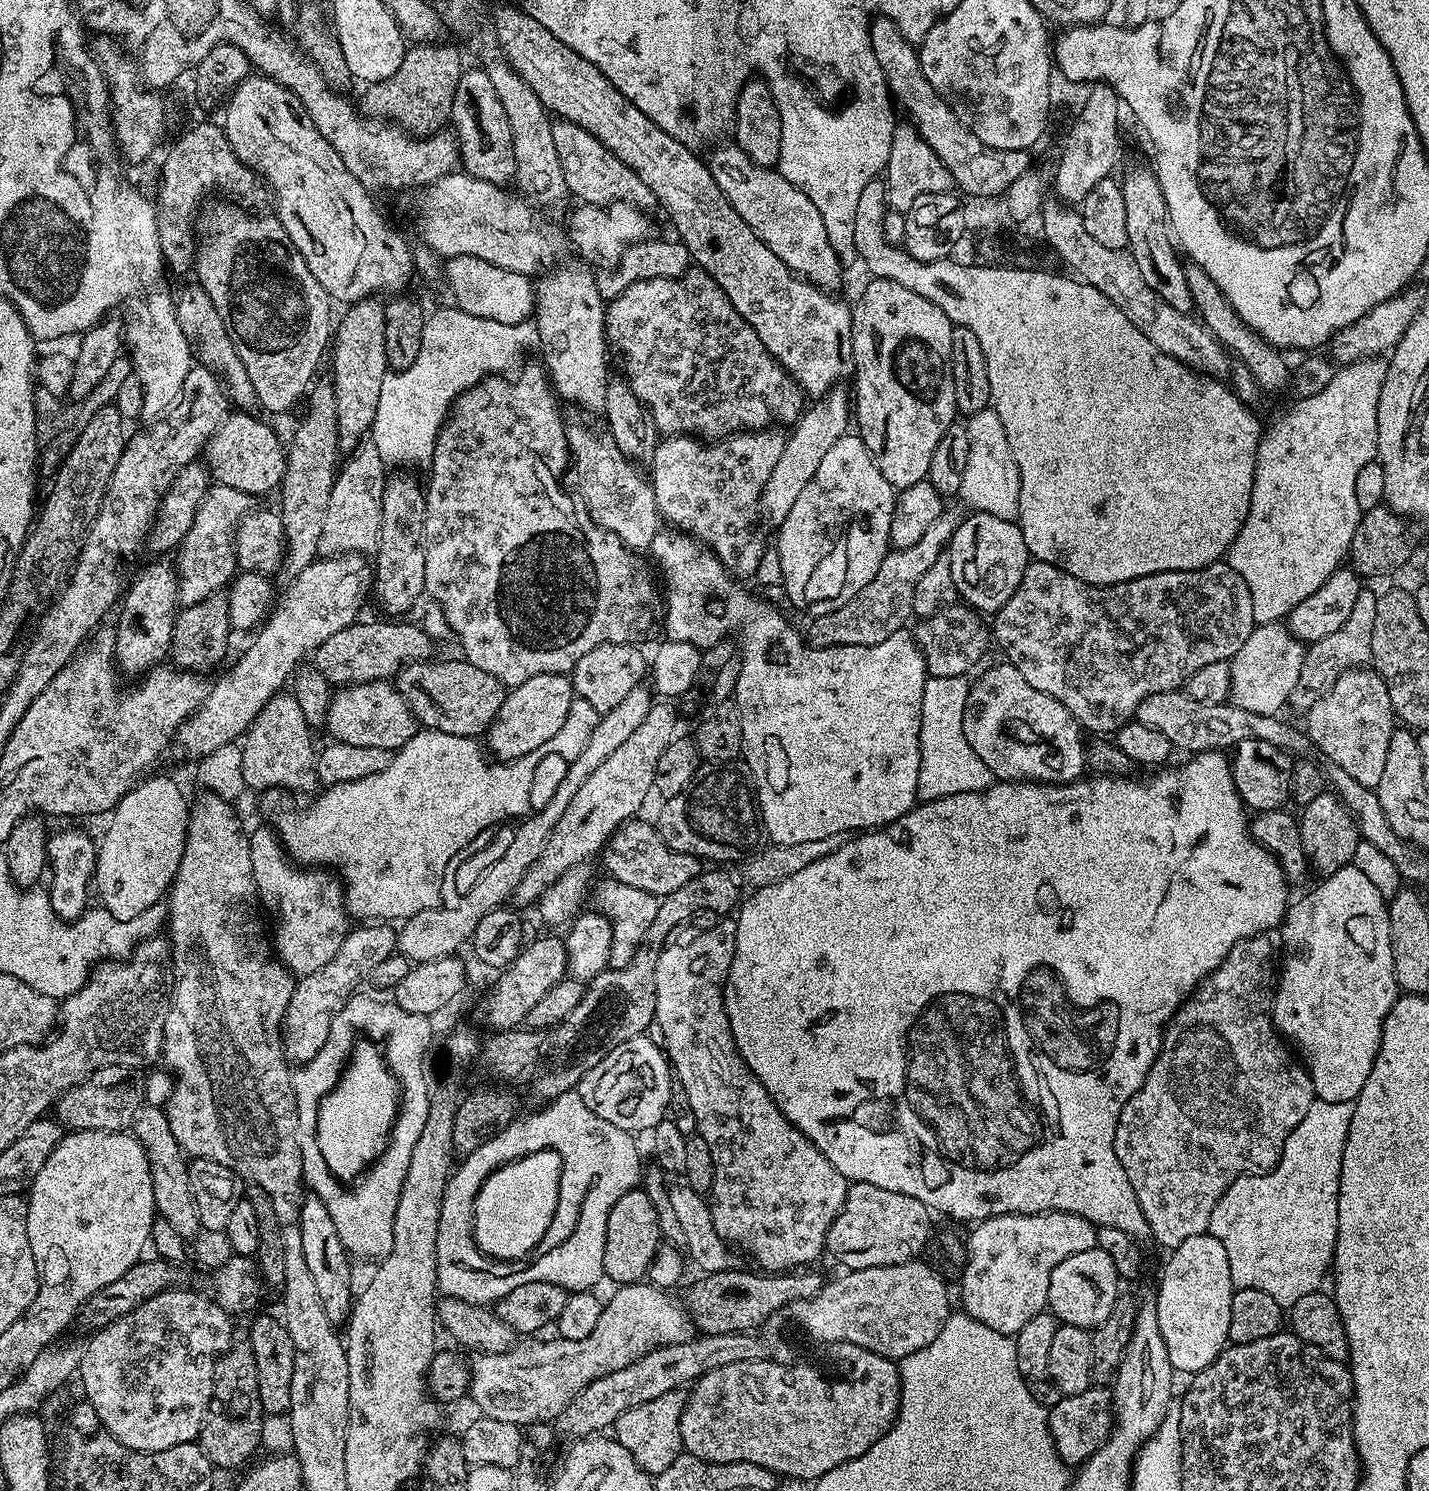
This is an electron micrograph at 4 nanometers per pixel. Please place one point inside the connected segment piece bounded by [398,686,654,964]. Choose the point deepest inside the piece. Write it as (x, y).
(433, 933)

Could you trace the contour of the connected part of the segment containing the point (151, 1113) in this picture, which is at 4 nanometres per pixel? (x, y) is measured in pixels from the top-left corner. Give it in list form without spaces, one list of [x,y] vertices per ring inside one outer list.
[[[145,1103],[136,1113],[134,1135],[148,1154],[150,1178],[154,1186],[154,1202],[158,1215],[166,1218],[166,1222],[173,1224],[178,1234],[186,1238],[195,1237],[201,1230],[201,1226],[190,1190],[189,1161],[182,1155],[181,1146],[174,1138],[174,1130],[170,1130],[167,1111],[163,1107]]]

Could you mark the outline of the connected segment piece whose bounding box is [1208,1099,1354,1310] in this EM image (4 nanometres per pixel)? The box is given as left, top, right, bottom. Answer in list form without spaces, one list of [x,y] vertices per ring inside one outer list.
[[[1315,1099],[1306,1110],[1306,1118],[1294,1126],[1286,1146],[1271,1172],[1238,1176],[1218,1198],[1214,1214],[1210,1214],[1208,1232],[1226,1246],[1226,1262],[1230,1262],[1233,1289],[1253,1288],[1270,1294],[1281,1309],[1292,1307],[1305,1294],[1321,1291],[1324,1275],[1329,1275],[1332,1255],[1338,1238],[1338,1186],[1342,1174],[1342,1154],[1346,1150],[1346,1134],[1350,1134],[1350,1118],[1354,1118],[1353,1102],[1326,1102]]]

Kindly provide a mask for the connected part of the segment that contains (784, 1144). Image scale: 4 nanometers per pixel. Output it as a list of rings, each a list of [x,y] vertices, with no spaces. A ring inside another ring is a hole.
[[[720,918],[717,920],[720,920],[717,924],[712,924],[709,928],[702,929],[697,936],[690,937],[685,944],[669,943],[664,951],[661,952],[658,958],[656,973],[654,974],[654,986],[656,987],[656,1019],[654,1024],[657,1029],[660,1027],[660,1032],[664,1035],[662,1048],[668,1057],[668,1063],[674,1073],[674,1078],[678,1082],[682,1082],[686,1098],[689,1099],[690,1110],[693,1111],[694,1118],[696,1119],[696,1132],[704,1139],[706,1146],[710,1150],[712,1186],[707,1202],[710,1218],[714,1222],[714,1230],[718,1230],[718,1234],[725,1242],[744,1244],[745,1248],[750,1250],[753,1258],[761,1264],[759,1267],[765,1273],[780,1274],[785,1271],[784,1266],[790,1262],[798,1262],[800,1264],[797,1265],[808,1266],[811,1265],[808,1263],[816,1259],[820,1252],[822,1254],[825,1251],[828,1243],[828,1230],[846,1202],[850,1181],[842,1174],[838,1174],[838,1170],[834,1168],[830,1158],[826,1158],[826,1154],[822,1154],[822,1150],[818,1150],[818,1146],[814,1146],[814,1142],[808,1140],[802,1130],[795,1128],[784,1117],[782,1110],[778,1110],[778,1106],[770,1098],[766,1086],[762,1086],[759,1078],[746,1066],[744,1059],[740,1057],[740,1051],[736,1048],[734,1034],[730,1030],[730,1022],[726,1018],[726,1010],[724,1009],[724,984],[728,980],[728,971],[732,965],[734,950],[736,949],[736,922],[732,918]]]

